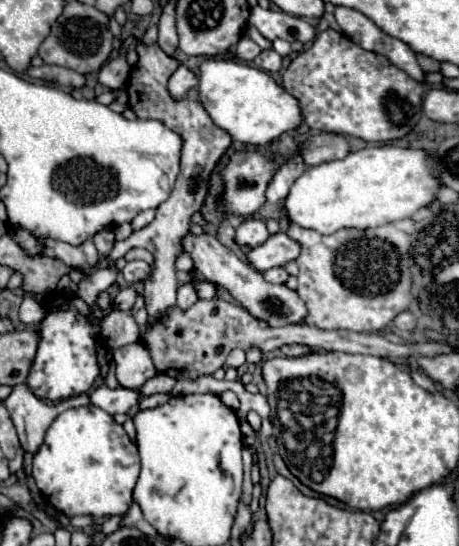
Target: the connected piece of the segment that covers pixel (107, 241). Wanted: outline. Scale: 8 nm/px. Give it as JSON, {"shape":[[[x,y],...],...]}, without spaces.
{"shape":[[[105,229],[105,231],[97,233],[97,235],[93,237],[93,243],[95,243],[97,251],[99,251],[103,257],[107,257],[107,255],[111,253],[111,249],[113,249],[113,231],[111,231],[111,229]]]}

